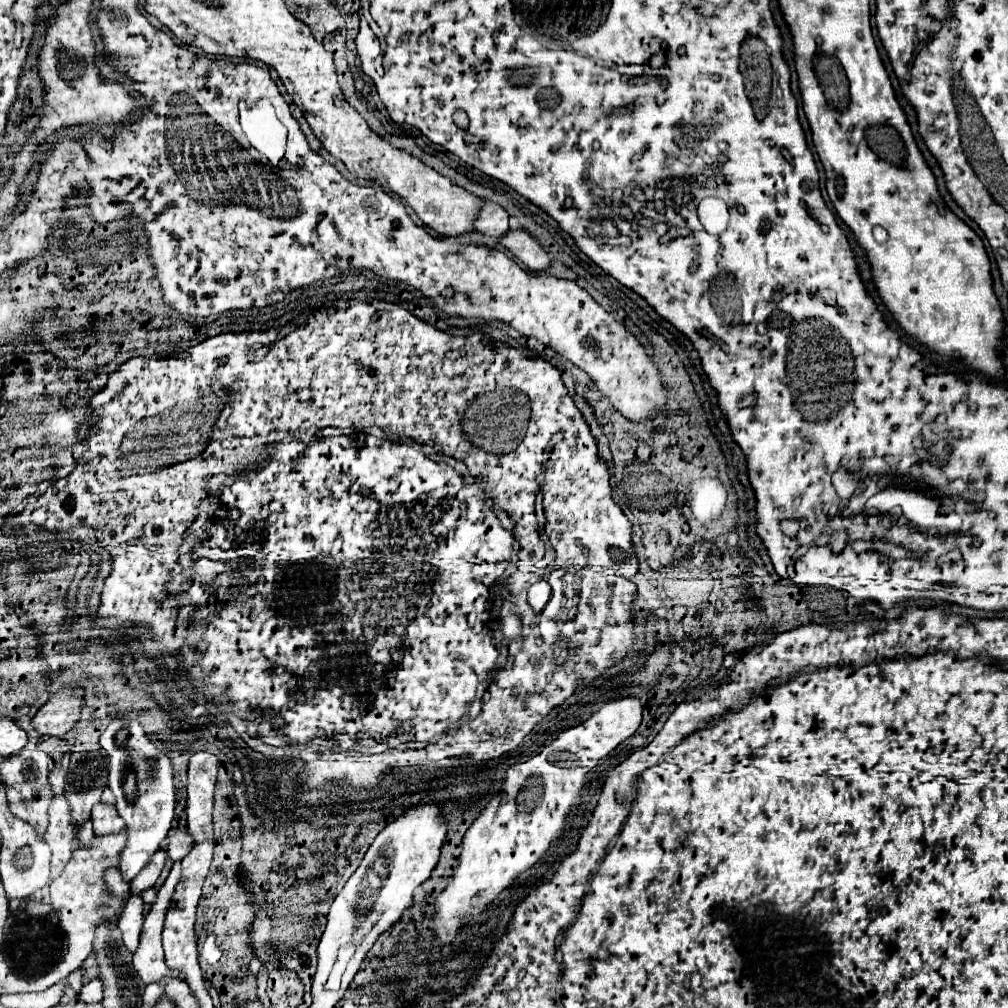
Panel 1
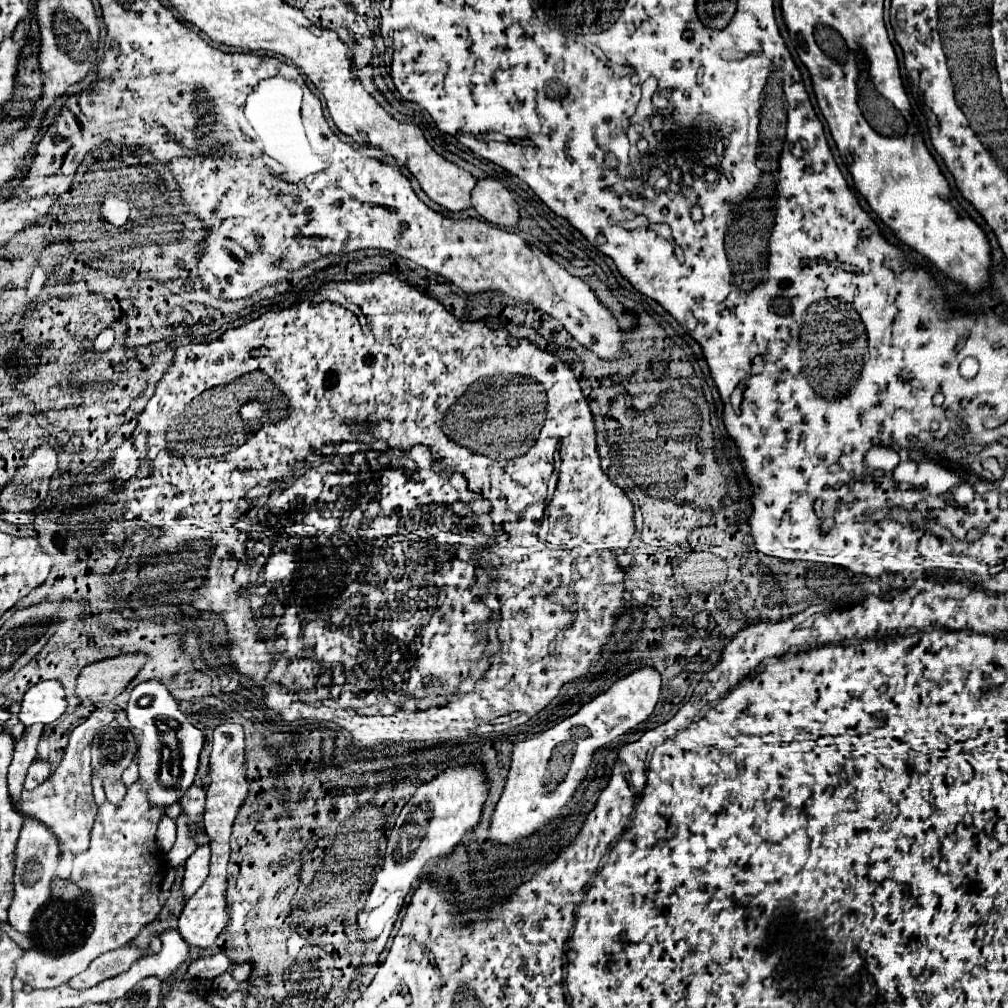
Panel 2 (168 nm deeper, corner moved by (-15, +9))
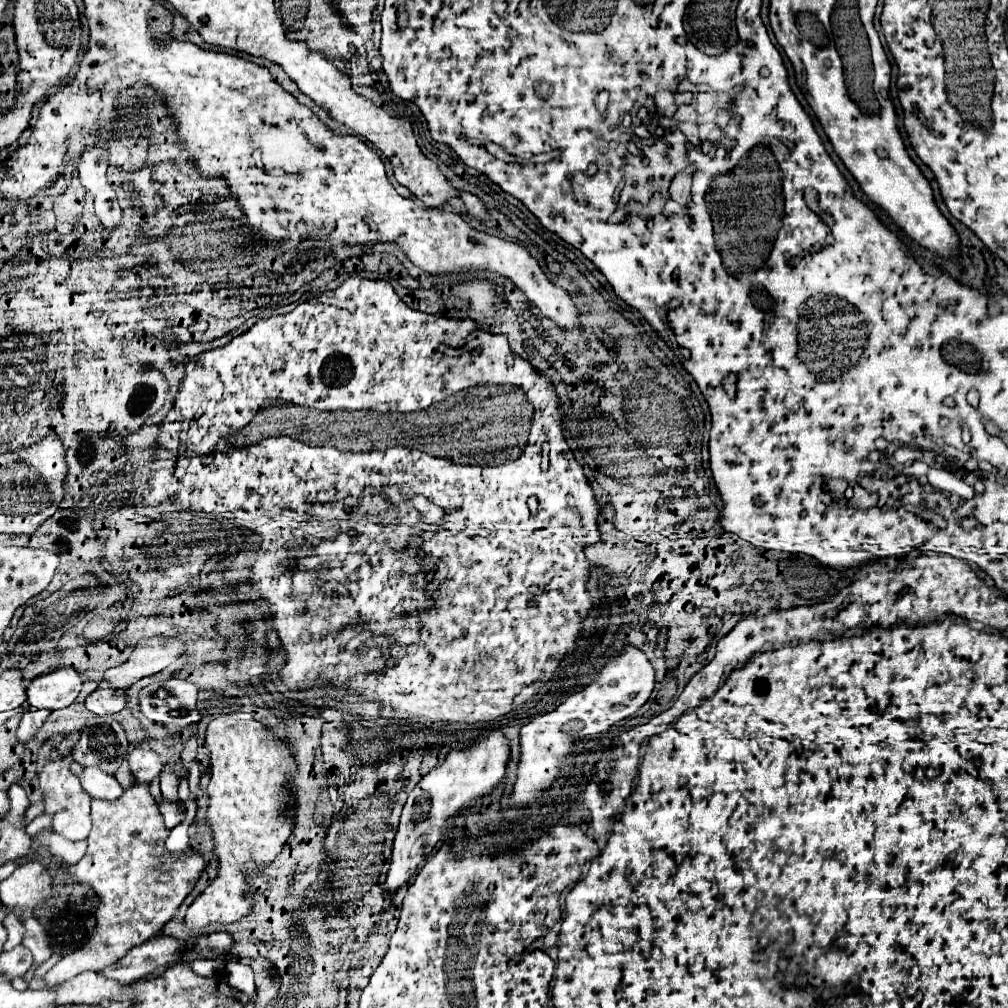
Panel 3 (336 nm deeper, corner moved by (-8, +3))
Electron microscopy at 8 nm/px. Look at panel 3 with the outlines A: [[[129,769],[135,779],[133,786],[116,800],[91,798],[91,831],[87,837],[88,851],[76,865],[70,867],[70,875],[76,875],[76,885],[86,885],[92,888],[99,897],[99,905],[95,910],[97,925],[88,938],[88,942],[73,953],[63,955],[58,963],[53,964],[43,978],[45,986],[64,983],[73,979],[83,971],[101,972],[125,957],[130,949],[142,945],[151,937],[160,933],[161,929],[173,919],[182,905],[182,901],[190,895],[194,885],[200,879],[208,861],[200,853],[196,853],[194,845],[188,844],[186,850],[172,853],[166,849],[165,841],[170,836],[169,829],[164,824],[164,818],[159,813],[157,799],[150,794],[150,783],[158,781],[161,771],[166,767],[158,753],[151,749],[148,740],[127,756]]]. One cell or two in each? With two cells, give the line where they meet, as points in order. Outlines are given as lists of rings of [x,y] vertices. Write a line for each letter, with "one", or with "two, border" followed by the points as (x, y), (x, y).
A: one

